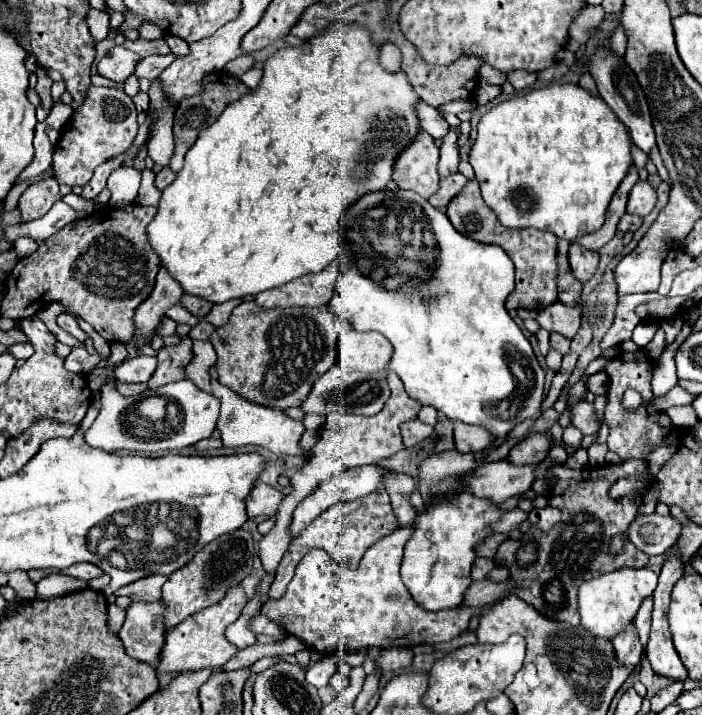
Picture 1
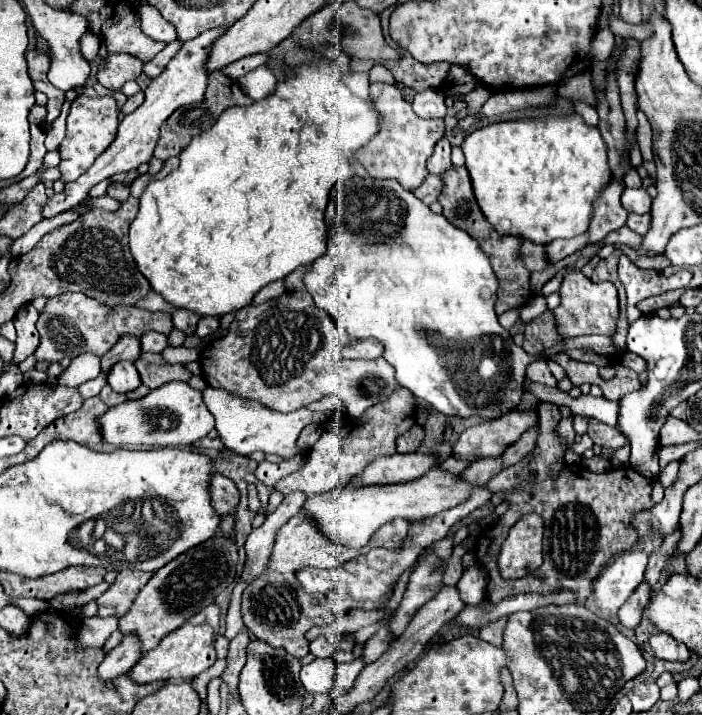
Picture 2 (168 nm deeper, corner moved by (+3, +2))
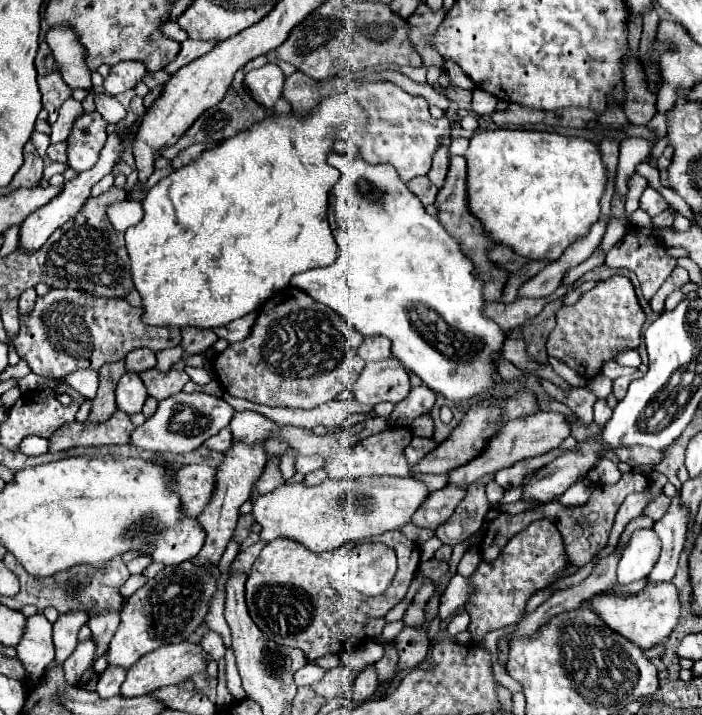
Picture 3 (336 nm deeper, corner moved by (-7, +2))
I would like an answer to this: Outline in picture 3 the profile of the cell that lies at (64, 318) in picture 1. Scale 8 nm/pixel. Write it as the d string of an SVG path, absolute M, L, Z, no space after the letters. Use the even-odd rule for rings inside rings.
M50 290L46 296L38 296L34 308L28 312L28 316L20 316L20 330L16 338L12 340L18 356L28 362L30 370L44 378L66 378L68 374L90 368L100 370L106 362L118 362L124 360L128 352L136 348L148 348L152 352L160 352L166 348L174 348L180 344L182 334L178 338L180 330L158 330L156 326L144 326L142 324L142 312L140 308L130 306L122 298L100 298L92 296L80 290Z

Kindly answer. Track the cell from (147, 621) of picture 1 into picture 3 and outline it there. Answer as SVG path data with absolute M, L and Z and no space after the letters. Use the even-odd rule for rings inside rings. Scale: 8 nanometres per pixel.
M106 668L106 672L98 680L96 694L100 698L116 696L118 694L118 686L122 684L122 678L126 678L126 670L110 670L110 668Z

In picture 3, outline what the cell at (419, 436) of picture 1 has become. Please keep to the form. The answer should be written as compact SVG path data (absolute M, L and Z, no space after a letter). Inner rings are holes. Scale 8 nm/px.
M414 436L412 442L408 444L408 448L404 450L406 458L408 458L408 464L414 466L416 462L420 462L430 450L436 448L436 442L432 438L420 438L420 436Z

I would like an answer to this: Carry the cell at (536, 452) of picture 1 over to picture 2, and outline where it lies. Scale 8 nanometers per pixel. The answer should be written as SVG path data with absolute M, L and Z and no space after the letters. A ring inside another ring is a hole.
M498 456L498 458L478 458L462 474L468 474L468 478L472 478L472 482L484 482L486 484L492 476L500 474L502 470L504 470L502 456Z

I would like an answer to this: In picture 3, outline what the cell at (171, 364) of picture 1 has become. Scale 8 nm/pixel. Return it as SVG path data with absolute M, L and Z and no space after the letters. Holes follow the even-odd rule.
M146 370L146 374L140 374L140 380L144 382L148 396L156 400L164 400L176 392L182 390L182 386L190 380L186 372L170 370L170 374L158 374L158 370Z

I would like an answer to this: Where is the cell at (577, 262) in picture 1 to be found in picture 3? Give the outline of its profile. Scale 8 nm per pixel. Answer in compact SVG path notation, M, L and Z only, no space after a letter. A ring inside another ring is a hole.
M614 276L582 294L576 304L564 306L556 312L556 328L550 332L546 352L548 356L566 362L586 382L590 382L602 372L602 366L614 360L620 352L638 348L644 322L646 314L636 298L630 278Z

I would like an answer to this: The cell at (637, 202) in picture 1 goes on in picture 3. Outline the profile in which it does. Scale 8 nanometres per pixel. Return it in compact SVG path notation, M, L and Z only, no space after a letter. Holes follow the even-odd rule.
M648 186L648 188L644 190L642 198L640 198L640 208L642 208L644 212L648 212L650 216L656 216L656 214L664 212L664 210L668 208L668 204L666 204L666 200L664 200L654 188Z

